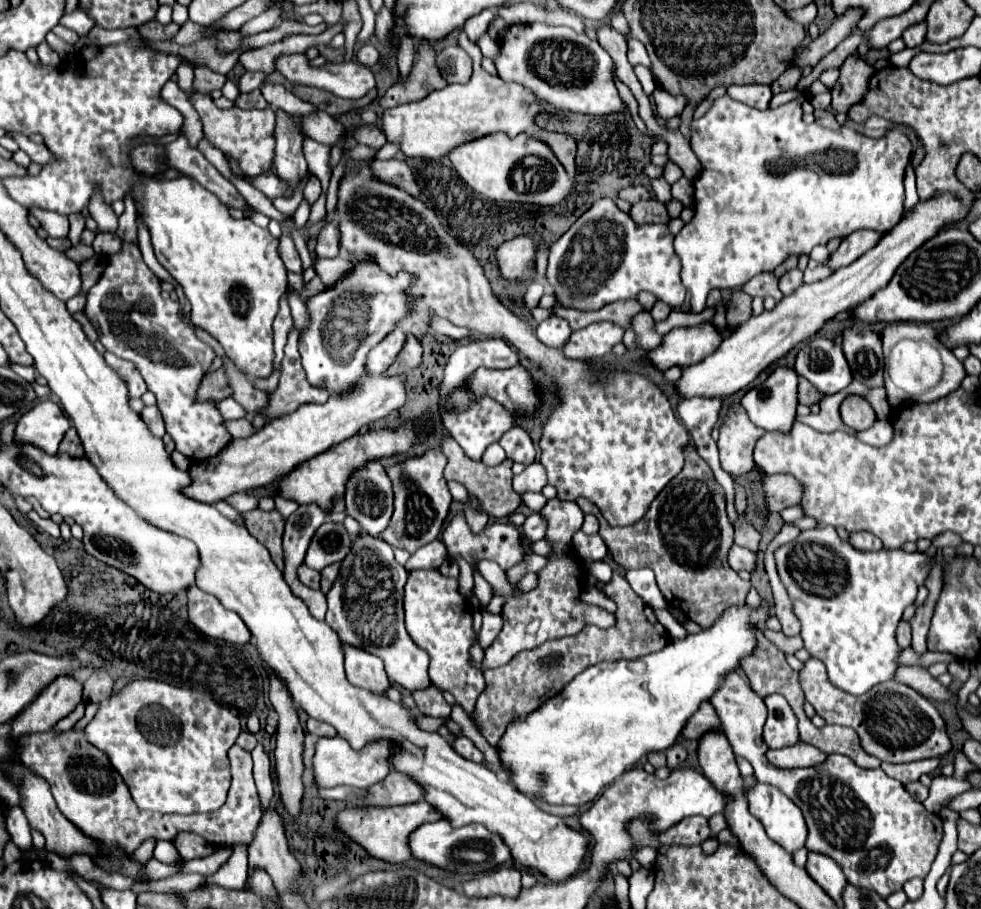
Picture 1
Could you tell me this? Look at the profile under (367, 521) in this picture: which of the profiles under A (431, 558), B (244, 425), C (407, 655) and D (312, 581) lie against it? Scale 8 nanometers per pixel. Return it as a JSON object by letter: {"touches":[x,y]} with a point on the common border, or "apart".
{"A":"apart","B":"apart","C":{"touches":[371,535]},"D":"apart"}

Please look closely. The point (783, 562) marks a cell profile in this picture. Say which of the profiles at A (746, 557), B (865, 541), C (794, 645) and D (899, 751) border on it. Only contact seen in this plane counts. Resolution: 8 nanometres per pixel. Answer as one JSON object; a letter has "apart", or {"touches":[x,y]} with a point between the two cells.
{"A":"apart","B":{"touches":[863,550]},"C":{"touches":[802,641]},"D":{"touches":[838,687]}}

